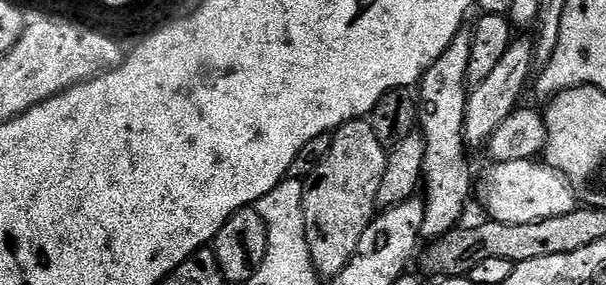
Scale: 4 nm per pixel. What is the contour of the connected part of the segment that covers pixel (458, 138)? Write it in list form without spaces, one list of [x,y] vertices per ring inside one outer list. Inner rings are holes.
[[[463,28],[458,31],[452,44],[428,68],[423,76],[416,98],[418,103],[418,126],[424,140],[424,164],[422,177],[424,179],[424,224],[422,238],[433,240],[443,238],[449,230],[455,229],[463,221],[462,213],[466,210],[466,201],[470,198],[470,189],[475,189],[476,178],[470,171],[470,162],[466,159],[468,147],[463,138],[464,112],[468,97],[466,72],[468,60],[472,52],[471,31]]]

